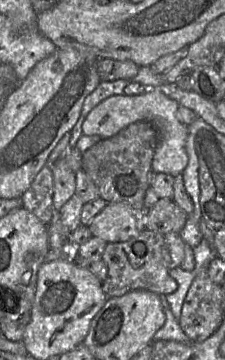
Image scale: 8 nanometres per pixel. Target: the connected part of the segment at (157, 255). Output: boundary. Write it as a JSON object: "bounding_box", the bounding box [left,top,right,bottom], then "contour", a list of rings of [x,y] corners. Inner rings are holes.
{"bounding_box":[102,229,178,298],"contour":[[[144,229],[139,235],[124,242],[108,243],[102,254],[107,266],[103,291],[108,298],[120,297],[133,290],[147,290],[158,295],[175,292],[178,283],[173,279],[162,256],[164,234]]]}

